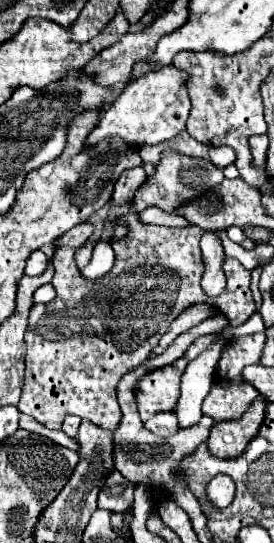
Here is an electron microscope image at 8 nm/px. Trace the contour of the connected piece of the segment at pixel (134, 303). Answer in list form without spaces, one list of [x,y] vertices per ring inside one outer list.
[[[127,212],[123,216],[117,216],[117,220],[125,222],[127,234],[121,240],[111,242],[115,248],[115,264],[111,272],[97,280],[83,278],[77,264],[75,264],[75,252],[85,244],[93,233],[90,223],[81,223],[71,228],[59,242],[55,242],[55,250],[51,256],[51,262],[55,266],[55,273],[51,284],[57,290],[57,298],[49,304],[33,304],[29,312],[29,326],[25,332],[27,342],[27,376],[23,384],[23,394],[17,404],[17,408],[23,414],[33,416],[37,422],[41,422],[47,428],[61,428],[63,418],[67,414],[75,414],[79,418],[91,420],[93,424],[115,430],[121,422],[121,408],[117,402],[117,384],[119,380],[149,360],[153,348],[159,344],[161,336],[167,332],[169,324],[175,320],[175,316],[193,304],[209,304],[223,312],[229,318],[229,324],[241,326],[253,312],[255,312],[255,300],[251,296],[249,288],[249,270],[233,258],[225,258],[223,270],[226,275],[227,285],[223,294],[217,298],[209,298],[205,290],[201,288],[201,276],[203,276],[202,253],[199,250],[199,240],[205,230],[189,224],[185,228],[161,228],[161,226],[149,226],[139,220],[139,212]]]

